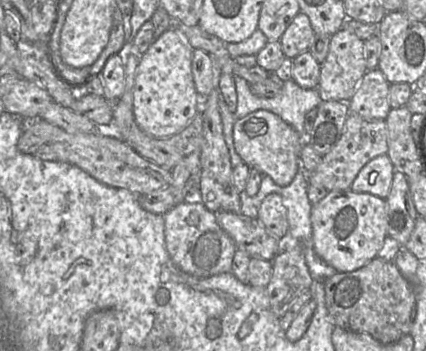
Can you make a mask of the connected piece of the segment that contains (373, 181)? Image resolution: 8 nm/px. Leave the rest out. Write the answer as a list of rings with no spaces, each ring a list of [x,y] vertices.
[[[379,155],[359,171],[348,189],[386,199],[391,190],[394,172],[395,167],[388,155]]]

